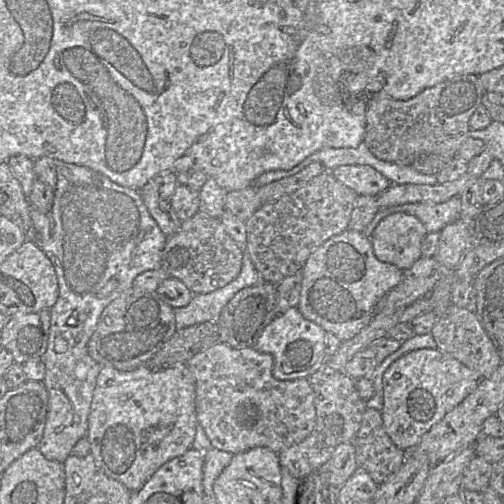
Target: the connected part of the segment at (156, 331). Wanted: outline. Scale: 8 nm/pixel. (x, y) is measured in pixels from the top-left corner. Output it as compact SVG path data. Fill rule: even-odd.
M131 287L104 309L87 351L100 366L112 365L120 371L132 371L145 365L175 332L174 309L156 291Z

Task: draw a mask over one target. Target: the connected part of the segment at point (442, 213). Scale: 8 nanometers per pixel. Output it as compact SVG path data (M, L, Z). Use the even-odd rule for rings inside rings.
M455 196L443 203L408 203L380 209L362 233L370 239L373 230L383 218L398 212L417 217L428 234L441 232L448 224L460 218L461 199Z

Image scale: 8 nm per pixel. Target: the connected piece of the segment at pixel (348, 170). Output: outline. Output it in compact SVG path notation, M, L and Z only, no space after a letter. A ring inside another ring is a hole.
M368 165L339 166L334 168L331 174L359 196L377 197L391 185L387 178Z

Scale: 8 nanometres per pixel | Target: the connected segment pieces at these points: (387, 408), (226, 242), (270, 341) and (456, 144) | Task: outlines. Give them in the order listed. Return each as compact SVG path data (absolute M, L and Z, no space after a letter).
M438 348L413 350L394 361L384 372L382 419L393 443L405 451L405 459L431 427L462 402L481 377Z
M198 211L193 217L182 222L180 229L166 240L162 252L161 268L170 277L182 281L193 294L209 293L224 287L234 280L242 267L243 252L226 232L219 218L213 218Z
M297 307L279 313L263 330L254 347L274 358L272 374L277 380L308 378L325 362L325 333L316 323L306 319Z
M462 75L428 87L408 100L395 100L379 96L368 103L363 142L375 157L397 165L411 166L419 157L431 154L456 157L460 146L469 137L469 119L480 106L485 92L479 81L479 76Z

